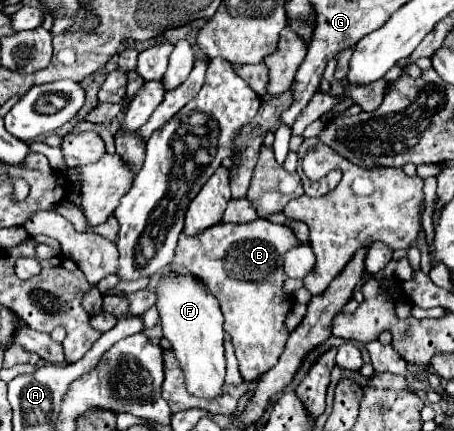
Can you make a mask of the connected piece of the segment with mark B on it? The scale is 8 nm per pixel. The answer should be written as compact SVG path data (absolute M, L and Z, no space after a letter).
M256 219L244 225L228 225L228 223L216 223L208 229L204 229L198 235L180 235L178 247L176 247L176 265L188 267L192 275L196 275L212 295L220 301L220 309L224 313L224 331L232 337L232 345L236 349L236 359L240 363L240 373L244 373L246 381L256 379L260 373L266 373L274 367L278 357L284 351L286 339L290 331L286 329L286 317L294 305L292 297L284 291L284 281L288 279L284 273L284 255L290 247L300 245L296 239L292 227L288 225L276 225L268 219Z

